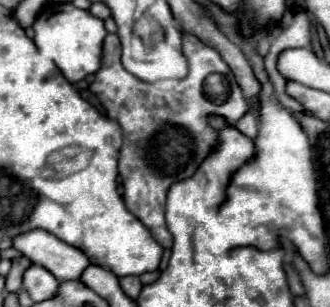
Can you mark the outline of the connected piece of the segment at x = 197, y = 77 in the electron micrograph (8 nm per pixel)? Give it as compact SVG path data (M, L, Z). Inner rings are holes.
M109 33L103 47L103 65L89 87L91 93L99 97L107 117L117 121L123 131L125 145L121 147L121 157L131 165L119 169L125 207L151 231L153 239L161 247L173 245L173 235L165 225L165 197L169 187L177 181L189 179L219 143L217 131L209 125L209 117L223 117L227 125L235 127L235 123L249 109L239 85L231 75L231 69L227 63L223 63L215 49L201 43L195 35L183 33L183 55L189 63L187 77L181 79L171 91L161 91L153 87L153 83L145 83L123 69L119 35ZM213 71L221 71L221 75L229 77L231 81L231 93L223 105L213 105L201 91L205 77Z

